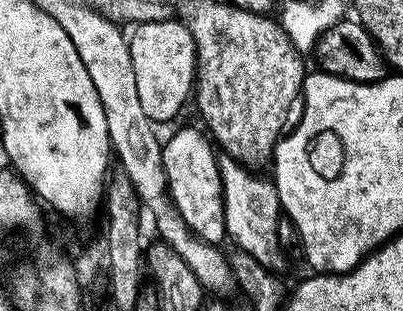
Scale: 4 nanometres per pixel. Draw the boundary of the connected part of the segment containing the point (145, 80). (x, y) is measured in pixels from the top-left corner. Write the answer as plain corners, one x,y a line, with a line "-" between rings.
174,17
164,21
139,23
131,31
134,32
129,32
128,42
132,53
132,70
136,73
136,90
140,92
140,106
143,107
144,113
148,113
151,123
161,125
176,118
181,113
186,99
188,103
191,98
196,70
196,48
192,35
186,24

